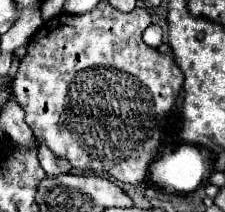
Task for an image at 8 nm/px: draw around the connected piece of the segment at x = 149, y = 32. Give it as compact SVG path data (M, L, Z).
M152 24L144 30L144 36L142 36L144 44L152 46L152 48L158 48L162 44L162 28L158 24Z

